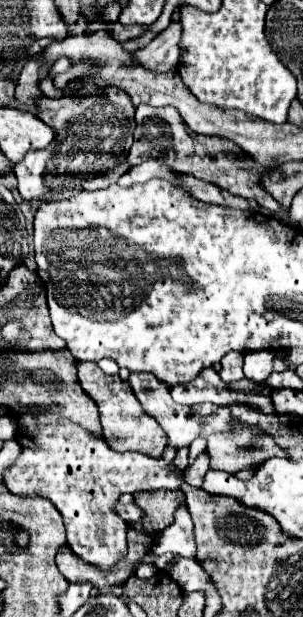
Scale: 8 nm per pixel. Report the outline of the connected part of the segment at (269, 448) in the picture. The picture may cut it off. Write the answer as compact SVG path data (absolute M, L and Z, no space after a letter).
M245 429L241 433L231 433L231 435L211 435L207 441L207 451L211 457L211 469L221 469L227 473L241 471L245 465L261 463L271 457L285 457L269 437L261 441L261 449L257 449L253 455L249 455L249 449L245 449L249 443L249 433Z

